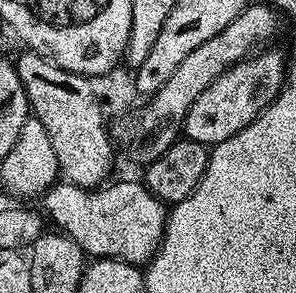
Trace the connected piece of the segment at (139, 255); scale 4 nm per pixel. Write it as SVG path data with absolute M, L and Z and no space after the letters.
M141 180L118 181L97 189L55 183L42 194L40 205L45 216L49 220L51 217L58 224L55 226L73 239L87 258L115 257L129 265L145 267L162 246L168 209Z

